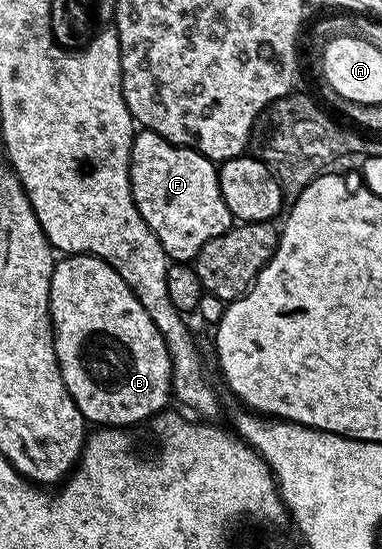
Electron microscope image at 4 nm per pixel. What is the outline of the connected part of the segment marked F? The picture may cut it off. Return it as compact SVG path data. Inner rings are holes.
M138 130L133 136L133 148L129 154L129 184L135 205L147 221L151 233L159 237L159 245L163 245L165 254L173 261L192 261L196 259L199 249L207 245L215 237L227 233L234 226L235 220L223 201L223 193L219 189L218 168L214 160L193 151L189 147L177 147L154 131Z

